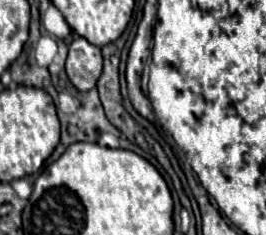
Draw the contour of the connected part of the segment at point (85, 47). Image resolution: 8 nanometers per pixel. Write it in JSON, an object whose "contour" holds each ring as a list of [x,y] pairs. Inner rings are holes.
{"contour":[[[75,37],[67,55],[67,77],[79,91],[89,91],[97,85],[103,71],[103,53],[83,37]]]}

